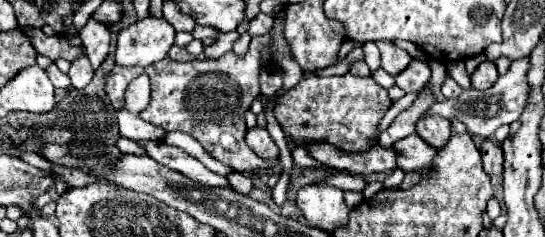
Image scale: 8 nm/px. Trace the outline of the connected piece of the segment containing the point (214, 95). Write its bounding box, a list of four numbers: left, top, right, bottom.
[105,32,277,170]

